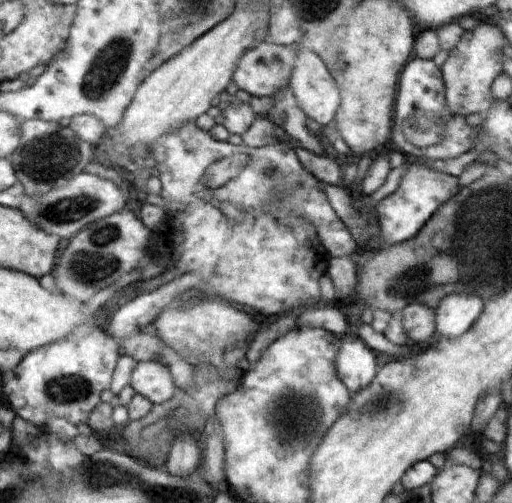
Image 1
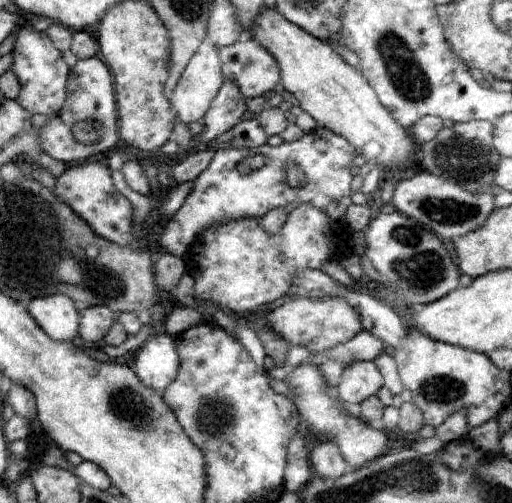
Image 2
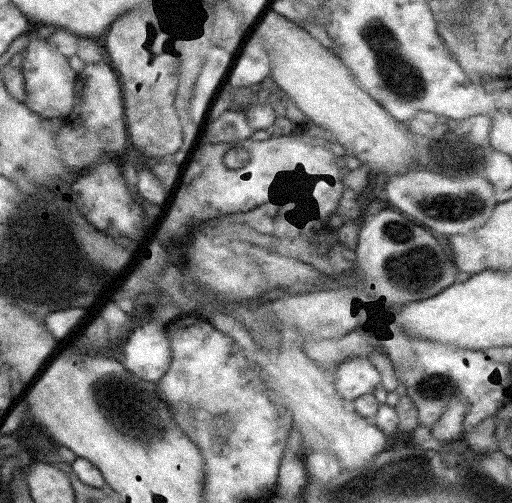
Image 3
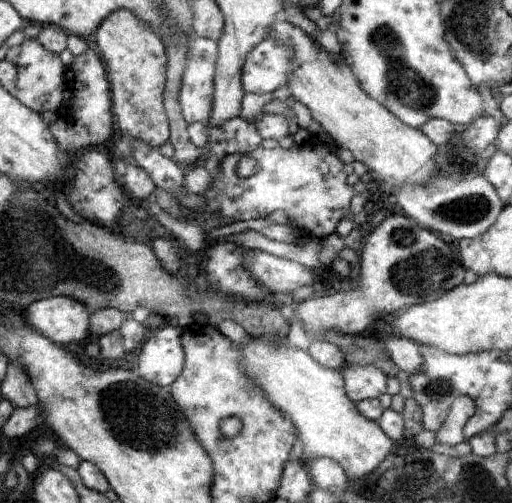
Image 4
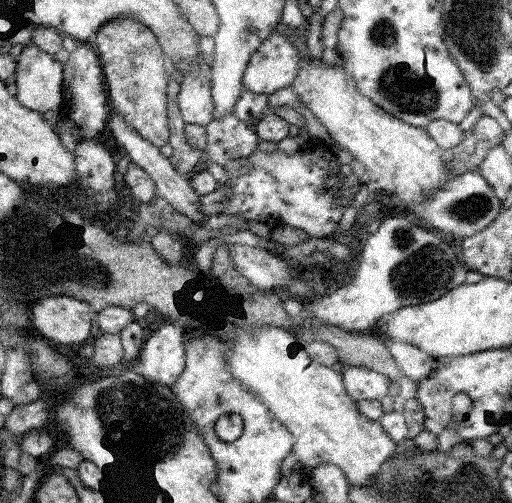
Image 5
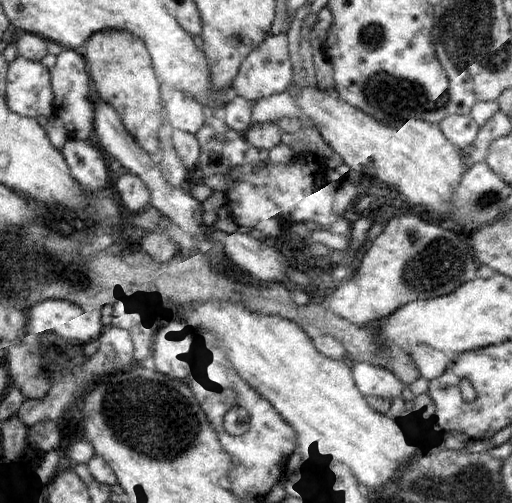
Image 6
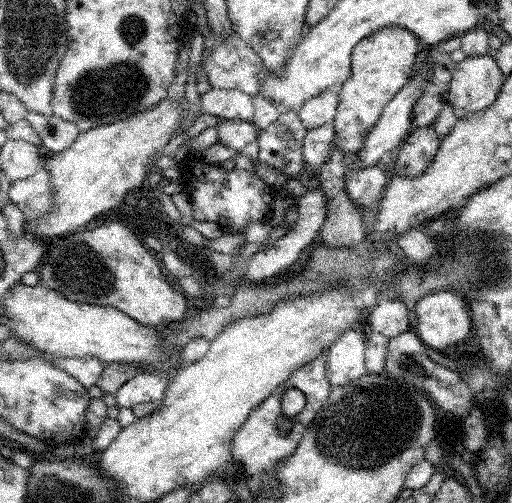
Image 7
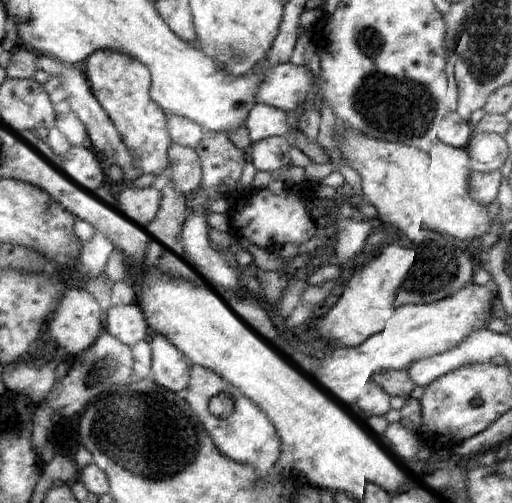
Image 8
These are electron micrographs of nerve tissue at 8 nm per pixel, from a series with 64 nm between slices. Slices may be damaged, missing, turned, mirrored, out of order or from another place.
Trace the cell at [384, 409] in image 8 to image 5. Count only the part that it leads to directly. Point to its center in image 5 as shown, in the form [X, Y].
[364, 385]

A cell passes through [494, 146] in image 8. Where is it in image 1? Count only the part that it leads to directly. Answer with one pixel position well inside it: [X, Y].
[0, 175]

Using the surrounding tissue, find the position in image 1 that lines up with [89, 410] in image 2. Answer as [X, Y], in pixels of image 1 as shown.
[422, 410]

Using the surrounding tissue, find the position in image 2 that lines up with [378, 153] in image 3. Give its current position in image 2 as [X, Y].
[387, 159]

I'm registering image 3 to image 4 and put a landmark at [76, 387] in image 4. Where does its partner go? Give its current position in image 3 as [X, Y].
[63, 379]

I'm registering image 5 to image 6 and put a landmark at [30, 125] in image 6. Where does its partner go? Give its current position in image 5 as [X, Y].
[39, 119]

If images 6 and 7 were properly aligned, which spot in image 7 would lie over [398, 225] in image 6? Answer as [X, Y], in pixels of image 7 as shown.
[122, 231]

